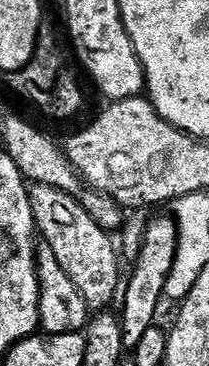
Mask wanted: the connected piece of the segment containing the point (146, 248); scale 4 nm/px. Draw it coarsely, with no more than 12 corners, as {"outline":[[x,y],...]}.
{"outline":[[172,216],[148,227],[123,293],[123,346],[156,324],[175,265]]}

